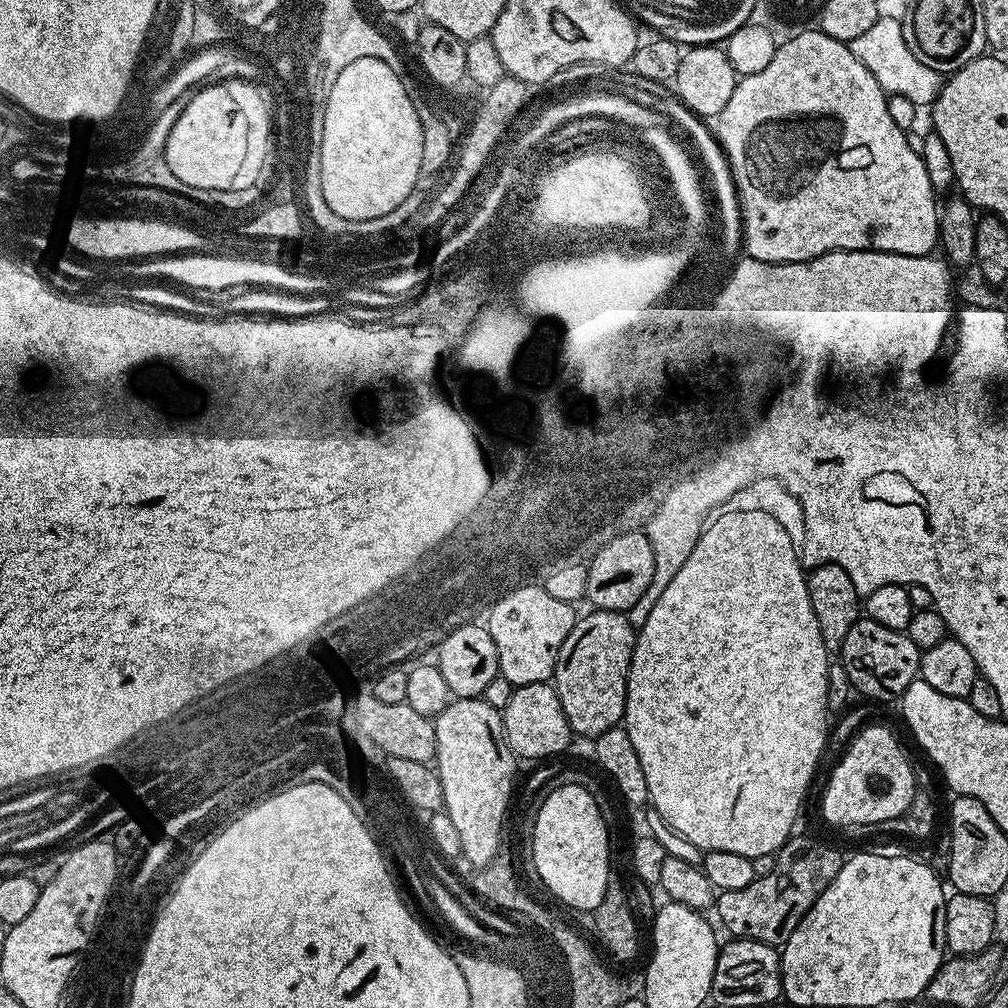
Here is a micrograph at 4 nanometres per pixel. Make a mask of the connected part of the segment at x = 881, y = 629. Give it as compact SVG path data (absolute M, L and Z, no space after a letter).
M861 618L850 626L850 634L846 634L846 642L842 642L838 660L857 693L861 692L872 700L896 702L904 695L906 686L920 675L920 654L920 648L910 642L907 631L890 630L890 626Z

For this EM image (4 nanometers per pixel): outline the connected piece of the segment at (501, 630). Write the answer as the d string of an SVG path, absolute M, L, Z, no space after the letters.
M528 582L516 587L496 601L486 612L486 627L498 650L499 675L513 684L548 682L555 677L562 642L578 619L577 609L554 598L543 586Z

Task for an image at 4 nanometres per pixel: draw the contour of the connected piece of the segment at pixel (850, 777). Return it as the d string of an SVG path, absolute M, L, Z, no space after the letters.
M872 724L864 728L852 740L852 745L844 752L844 757L836 764L828 785L824 788L824 820L828 824L841 824L848 828L851 824L876 824L882 826L890 818L898 818L910 806L918 790L916 776L912 773L912 764L904 753L902 745L888 728Z

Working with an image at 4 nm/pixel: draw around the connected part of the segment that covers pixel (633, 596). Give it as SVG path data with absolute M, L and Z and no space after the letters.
M632 531L615 537L608 543L601 543L596 550L596 557L593 558L592 564L589 563L587 565L587 603L592 603L591 607L601 612L627 613L628 609L633 608L638 602L638 598L642 598L642 594L646 594L646 590L650 586L651 580L654 578L655 560L651 542L648 541L644 532Z

